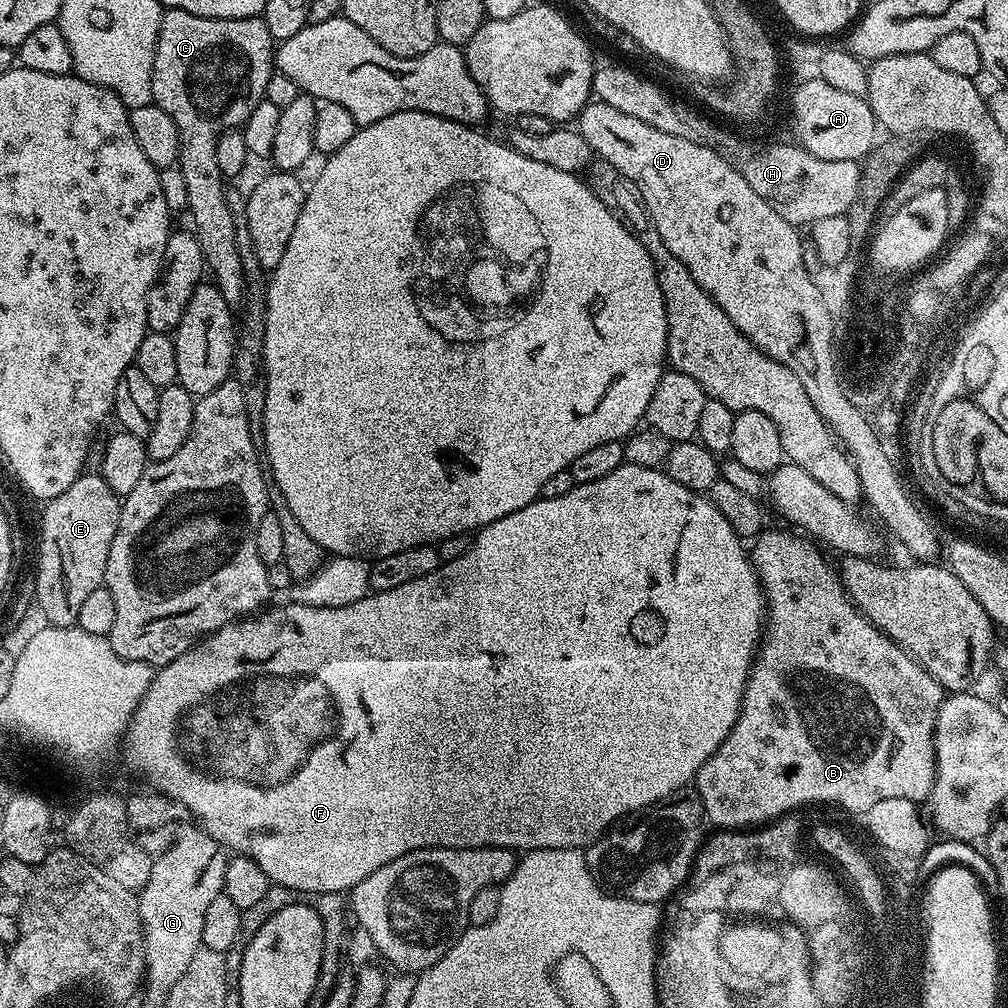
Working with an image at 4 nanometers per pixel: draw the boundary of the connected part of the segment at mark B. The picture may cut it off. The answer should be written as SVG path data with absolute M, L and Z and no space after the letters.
M769 527L767 530L760 533L755 537L753 548L750 548L750 559L752 567L756 570L756 576L760 580L760 587L764 590L764 598L766 601L766 623L762 633L762 639L758 645L758 651L754 657L751 672L748 673L748 681L746 682L746 690L744 697L740 703L740 713L734 722L734 726L730 730L730 734L722 742L722 746L718 746L718 750L714 750L714 754L706 760L703 766L696 771L696 779L694 781L694 790L702 798L702 806L704 807L705 817L709 821L712 820L717 825L715 826L720 830L748 830L753 826L764 826L769 822L789 813L794 808L801 806L817 806L816 804L837 804L840 808L845 808L848 812L860 812L860 814L867 814L870 806L875 806L876 803L882 802L885 798L910 798L917 802L924 802L931 797L932 787L936 781L936 715L940 709L940 703L946 699L944 688L934 677L920 665L904 648L899 648L896 643L889 638L882 630L878 630L878 626L874 626L864 617L859 610L852 605L852 600L848 597L848 592L842 586L840 581L840 573L837 565L832 564L823 556L821 545L813 542L807 535L797 534L795 531L787 530L788 532L779 532L778 529Z

